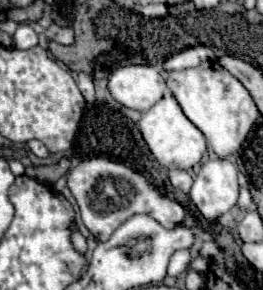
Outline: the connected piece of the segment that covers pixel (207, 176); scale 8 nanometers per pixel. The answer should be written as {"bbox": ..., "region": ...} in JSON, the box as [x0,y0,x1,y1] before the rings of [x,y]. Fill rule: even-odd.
{"bbox":[190,159,238,223],"region":[[[226,159],[212,161],[200,167],[190,189],[190,200],[208,223],[228,213],[238,201],[236,167]]]}

